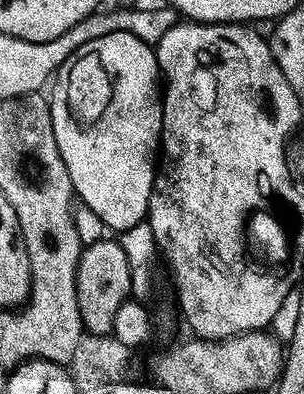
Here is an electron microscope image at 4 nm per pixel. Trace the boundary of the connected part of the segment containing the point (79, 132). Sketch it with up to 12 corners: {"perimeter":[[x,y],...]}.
{"perimeter":[[117,31],[56,70],[73,194],[148,216],[164,127],[153,46]]}

